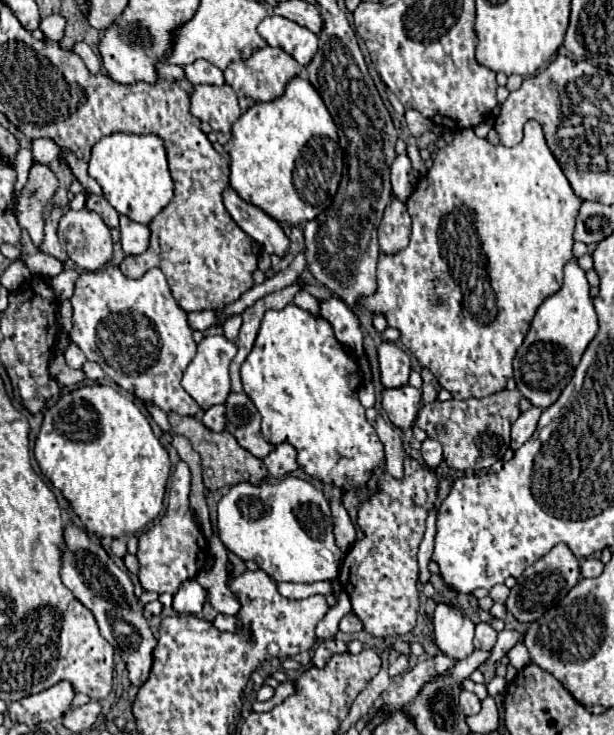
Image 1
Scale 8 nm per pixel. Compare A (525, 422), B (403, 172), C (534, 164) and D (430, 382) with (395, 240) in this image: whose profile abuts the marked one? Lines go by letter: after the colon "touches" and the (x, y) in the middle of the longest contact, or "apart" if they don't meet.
A: apart
B: touches (399, 198)
C: touches (408, 240)
D: apart

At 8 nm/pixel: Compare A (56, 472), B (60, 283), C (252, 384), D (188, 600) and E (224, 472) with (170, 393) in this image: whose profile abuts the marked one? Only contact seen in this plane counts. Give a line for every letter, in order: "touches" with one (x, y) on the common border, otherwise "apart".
A: touches (125, 393)
B: touches (75, 284)
C: apart
D: apart
E: touches (179, 414)

